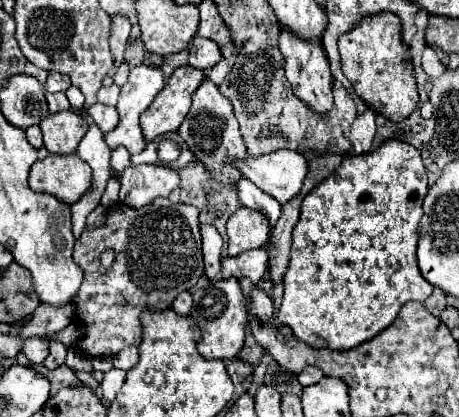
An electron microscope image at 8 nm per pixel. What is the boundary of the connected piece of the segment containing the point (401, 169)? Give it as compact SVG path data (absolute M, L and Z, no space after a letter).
M390 139L384 142L380 148L368 152L368 154L360 154L360 156L346 156L344 162L326 178L322 180L302 202L302 212L300 212L300 220L292 232L292 248L290 248L290 264L288 270L284 274L284 300L278 312L278 320L286 326L292 328L294 336L298 336L300 342L312 346L312 348L338 348L338 350L352 350L354 346L372 340L376 334L380 334L384 328L388 328L394 318L398 316L400 308L408 302L408 300L418 300L424 302L434 286L428 284L428 280L424 280L424 276L418 270L418 262L416 262L416 242L418 242L418 222L422 218L422 200L428 192L428 180L426 180L426 168L422 164L420 152L410 146L408 142Z

